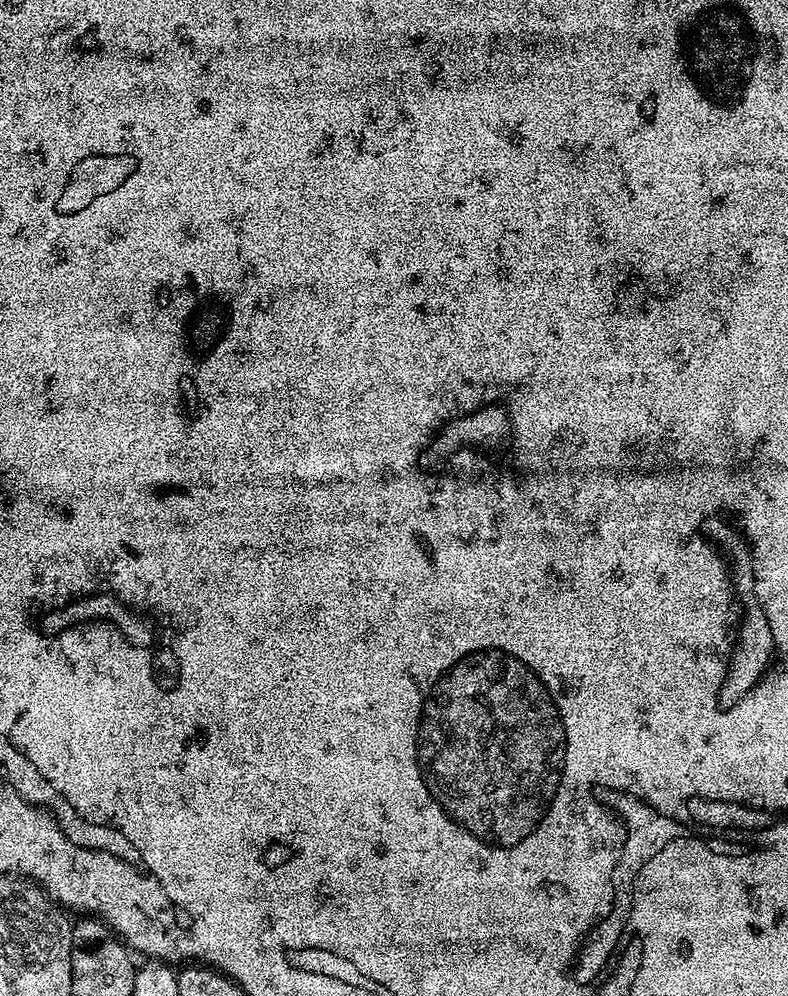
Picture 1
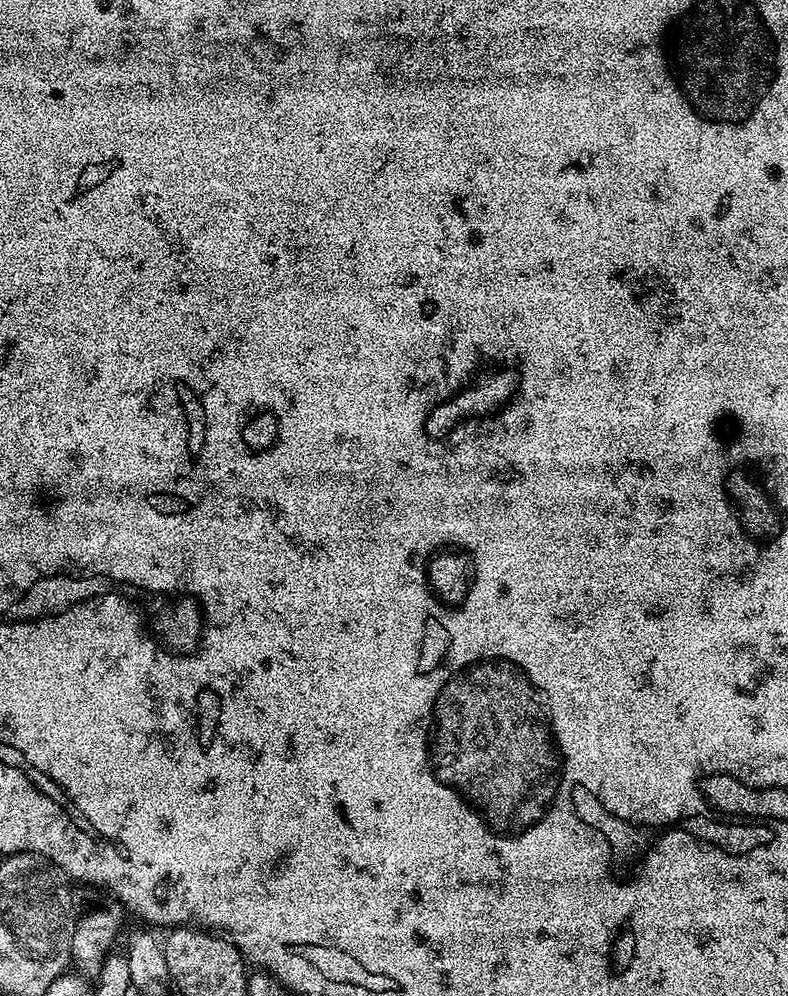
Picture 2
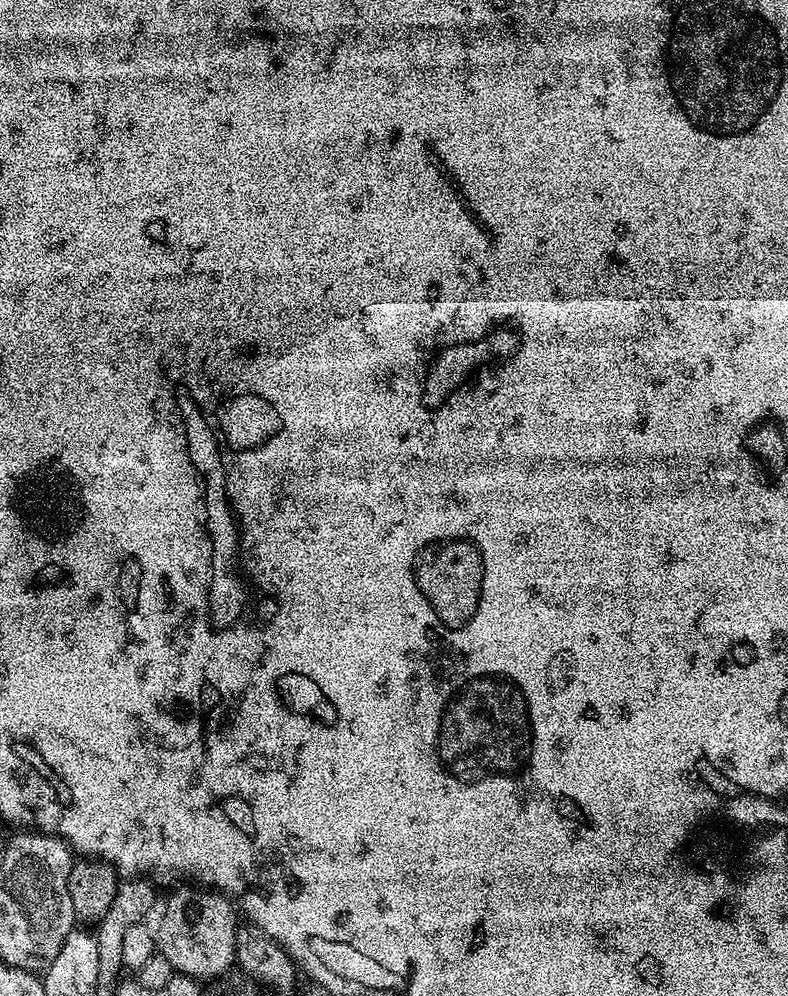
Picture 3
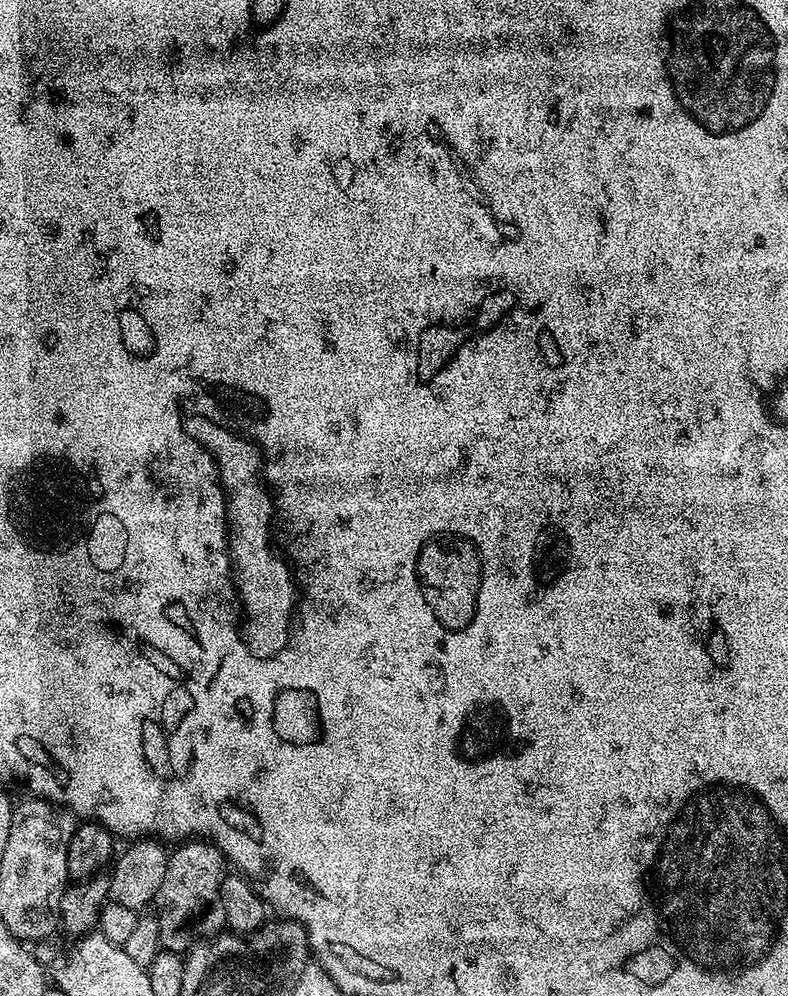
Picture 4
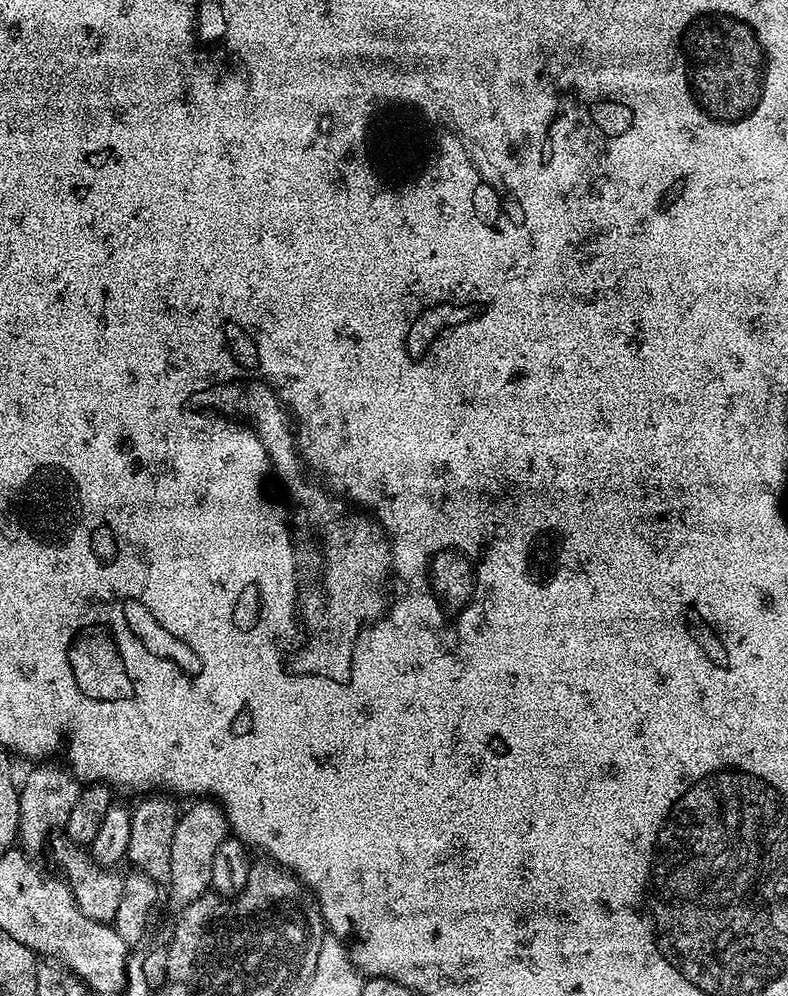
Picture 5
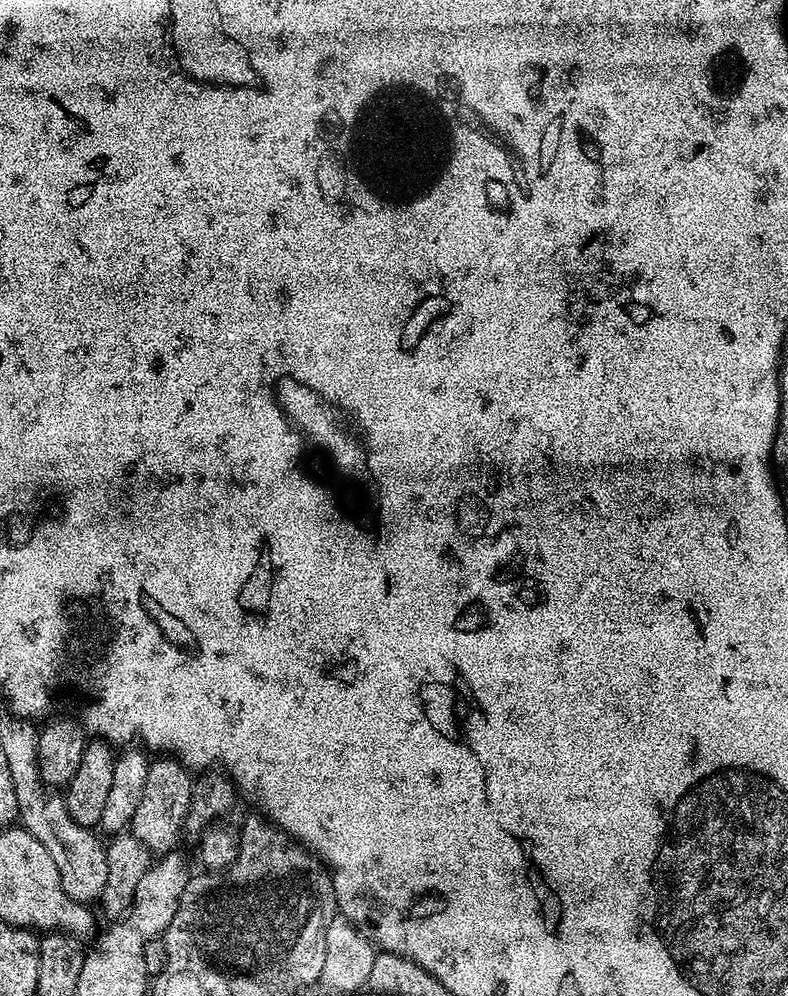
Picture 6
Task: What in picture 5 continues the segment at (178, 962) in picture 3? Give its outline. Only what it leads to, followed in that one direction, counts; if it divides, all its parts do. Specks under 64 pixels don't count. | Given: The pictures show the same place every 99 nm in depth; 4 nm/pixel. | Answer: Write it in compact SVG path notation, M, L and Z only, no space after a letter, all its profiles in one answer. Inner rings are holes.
M196 798L187 809L183 809L179 822L174 826L174 838L170 842L170 878L166 881L168 888L168 900L182 910L190 902L194 902L200 896L205 895L212 888L212 871L214 870L214 854L223 840L229 839L230 829L224 809L211 798Z

